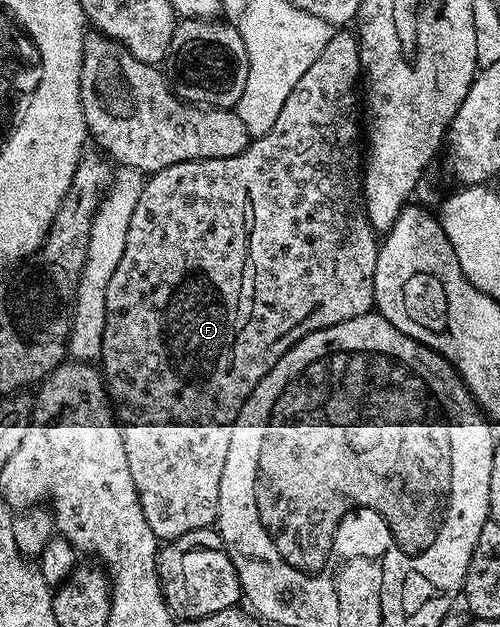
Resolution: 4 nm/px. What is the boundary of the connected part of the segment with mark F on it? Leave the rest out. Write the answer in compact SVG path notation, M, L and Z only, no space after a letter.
M351 29L332 30L329 45L321 49L313 65L305 69L301 81L293 85L293 93L285 97L277 121L269 133L252 138L237 157L202 159L169 165L154 172L144 182L137 209L129 220L129 233L125 233L125 253L109 285L105 289L105 329L101 374L111 396L111 406L123 428L125 457L129 460L129 474L137 485L137 497L149 529L161 541L170 541L190 531L211 527L219 518L221 497L221 473L225 473L225 457L229 457L231 427L237 421L239 411L247 404L247 398L262 381L269 369L281 361L283 354L297 345L309 333L317 333L326 327L349 321L358 315L366 315L375 302L375 270L379 256L380 240L371 227L363 202L363 177L361 174L361 107L355 104L355 90L361 87L359 40Z

